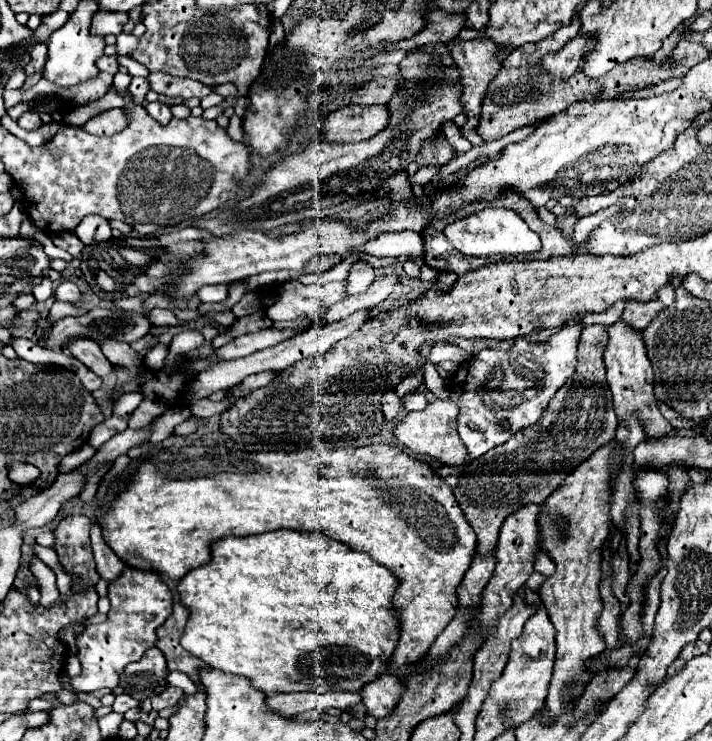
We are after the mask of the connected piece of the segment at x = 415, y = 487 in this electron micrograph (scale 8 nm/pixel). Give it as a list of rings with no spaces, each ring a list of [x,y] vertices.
[[[371,444],[371,446],[363,446],[363,448],[341,448],[341,450],[325,450],[325,448],[307,448],[303,452],[227,452],[223,448],[207,448],[207,446],[185,446],[179,450],[171,450],[171,452],[163,452],[157,454],[151,460],[141,462],[139,470],[131,476],[131,482],[121,488],[119,496],[113,500],[113,504],[107,510],[99,512],[99,524],[103,528],[103,534],[107,538],[107,544],[113,548],[113,552],[127,562],[133,568],[141,568],[141,570],[155,570],[171,580],[181,580],[189,570],[199,568],[203,564],[207,564],[211,560],[211,546],[225,538],[225,536],[249,536],[249,534],[263,534],[263,532],[271,532],[271,530],[279,530],[279,528],[289,528],[289,530],[311,530],[311,532],[323,532],[325,536],[333,538],[333,540],[341,540],[343,544],[351,546],[353,550],[363,550],[367,552],[375,562],[391,568],[395,572],[395,576],[401,580],[395,596],[393,596],[393,606],[395,612],[399,616],[401,622],[401,638],[399,644],[393,652],[393,658],[389,662],[389,666],[403,666],[405,662],[417,662],[419,658],[423,658],[429,650],[429,646],[435,642],[435,638],[443,632],[443,628],[451,622],[451,618],[455,616],[457,610],[457,586],[461,584],[463,576],[467,574],[467,568],[471,566],[471,558],[473,552],[477,548],[477,536],[471,528],[471,524],[467,522],[461,506],[457,504],[451,488],[447,486],[447,482],[437,476],[435,468],[427,462],[419,462],[411,456],[407,456],[403,450],[399,450],[397,446],[391,444]]]

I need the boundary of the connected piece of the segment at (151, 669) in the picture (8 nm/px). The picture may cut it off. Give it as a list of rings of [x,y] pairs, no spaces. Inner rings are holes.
[[[151,648],[139,662],[127,666],[127,674],[123,674],[119,684],[125,688],[127,694],[143,702],[167,688],[167,674],[169,670],[163,652],[159,648]]]

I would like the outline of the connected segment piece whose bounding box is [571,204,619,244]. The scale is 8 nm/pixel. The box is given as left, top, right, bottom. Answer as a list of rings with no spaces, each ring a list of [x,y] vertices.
[[[613,204],[613,206],[609,206],[609,208],[601,210],[601,212],[597,212],[597,214],[593,214],[593,216],[583,216],[583,218],[579,218],[577,224],[575,224],[575,228],[573,228],[571,240],[577,242],[577,244],[585,244],[585,242],[589,240],[591,232],[595,230],[595,226],[599,226],[599,224],[601,224],[605,218],[609,218],[611,214],[615,214],[615,210],[619,210],[617,204]]]

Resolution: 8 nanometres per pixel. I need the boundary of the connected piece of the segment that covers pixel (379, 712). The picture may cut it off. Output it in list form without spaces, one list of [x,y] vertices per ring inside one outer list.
[[[383,672],[375,682],[371,682],[371,686],[363,688],[363,704],[373,718],[381,720],[381,718],[387,718],[395,710],[403,694],[405,694],[403,682]]]

